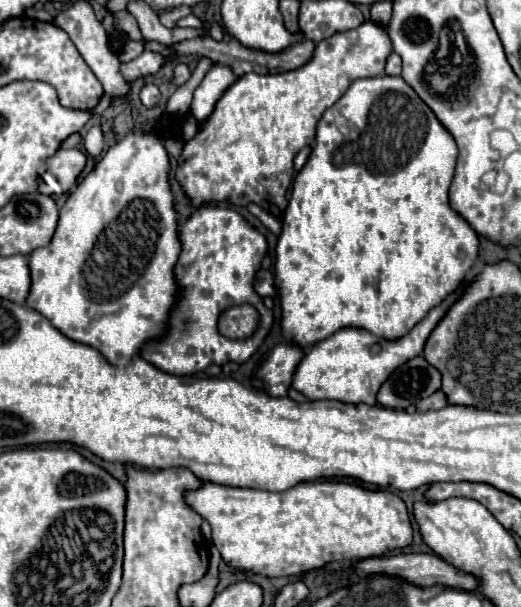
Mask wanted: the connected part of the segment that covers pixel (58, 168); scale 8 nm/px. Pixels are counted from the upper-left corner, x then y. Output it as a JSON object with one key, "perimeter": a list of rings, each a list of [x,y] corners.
{"perimeter":[[[70,148],[70,150],[58,150],[50,160],[52,160],[50,174],[54,174],[54,178],[58,178],[62,190],[68,192],[72,188],[72,184],[76,184],[76,178],[82,172],[82,168],[86,166],[86,154],[82,154],[82,150],[78,150],[78,148]]]}

